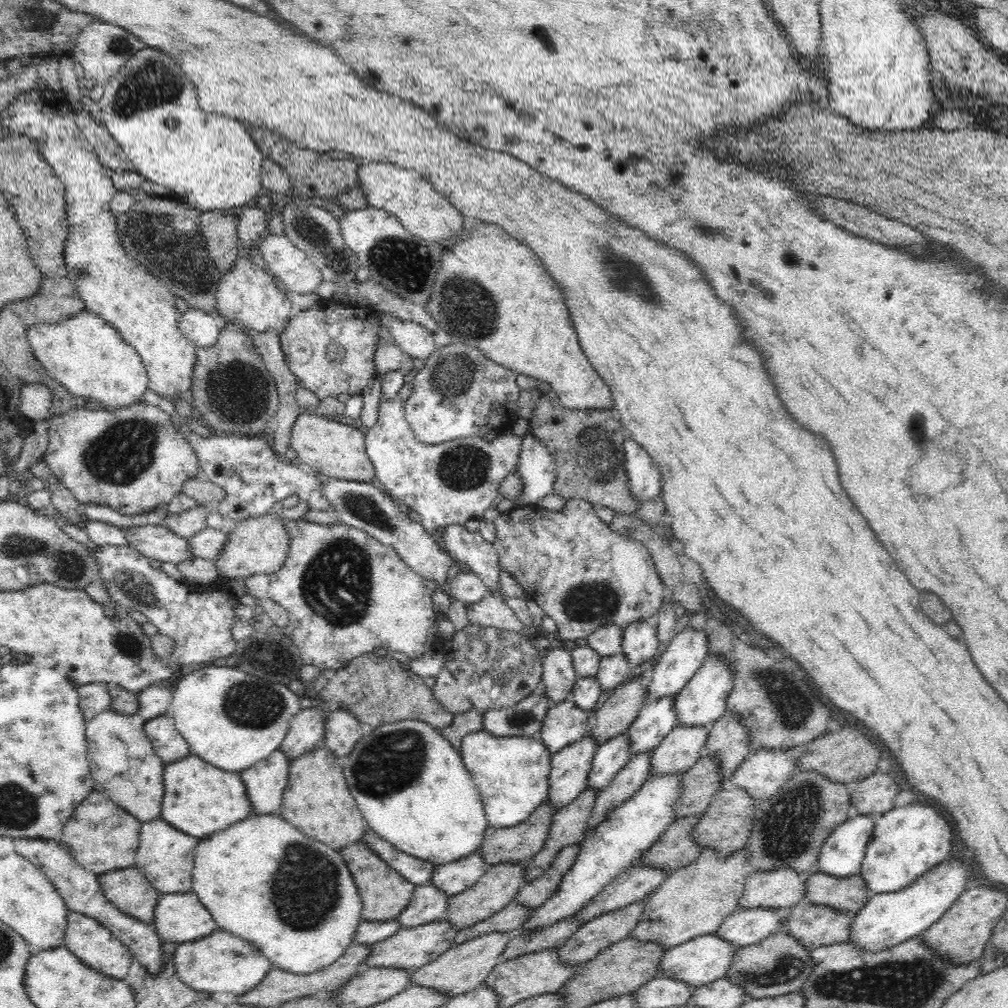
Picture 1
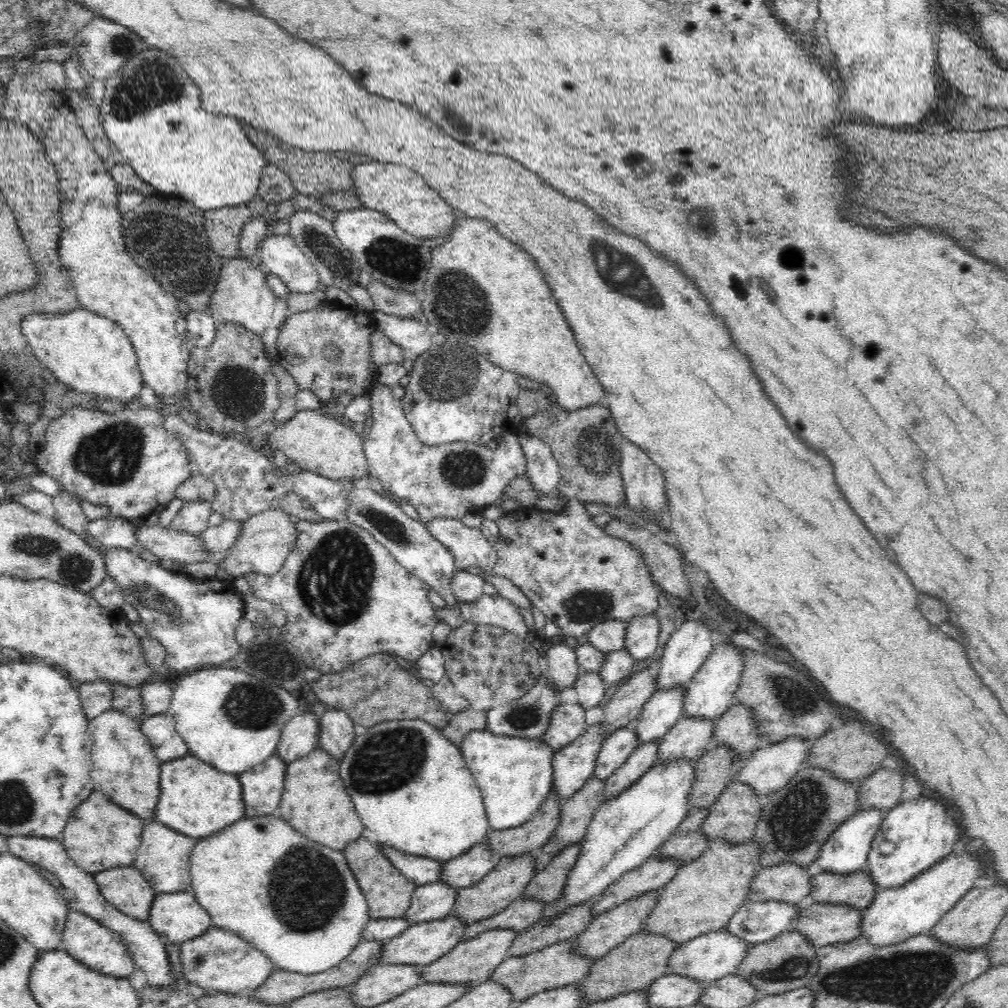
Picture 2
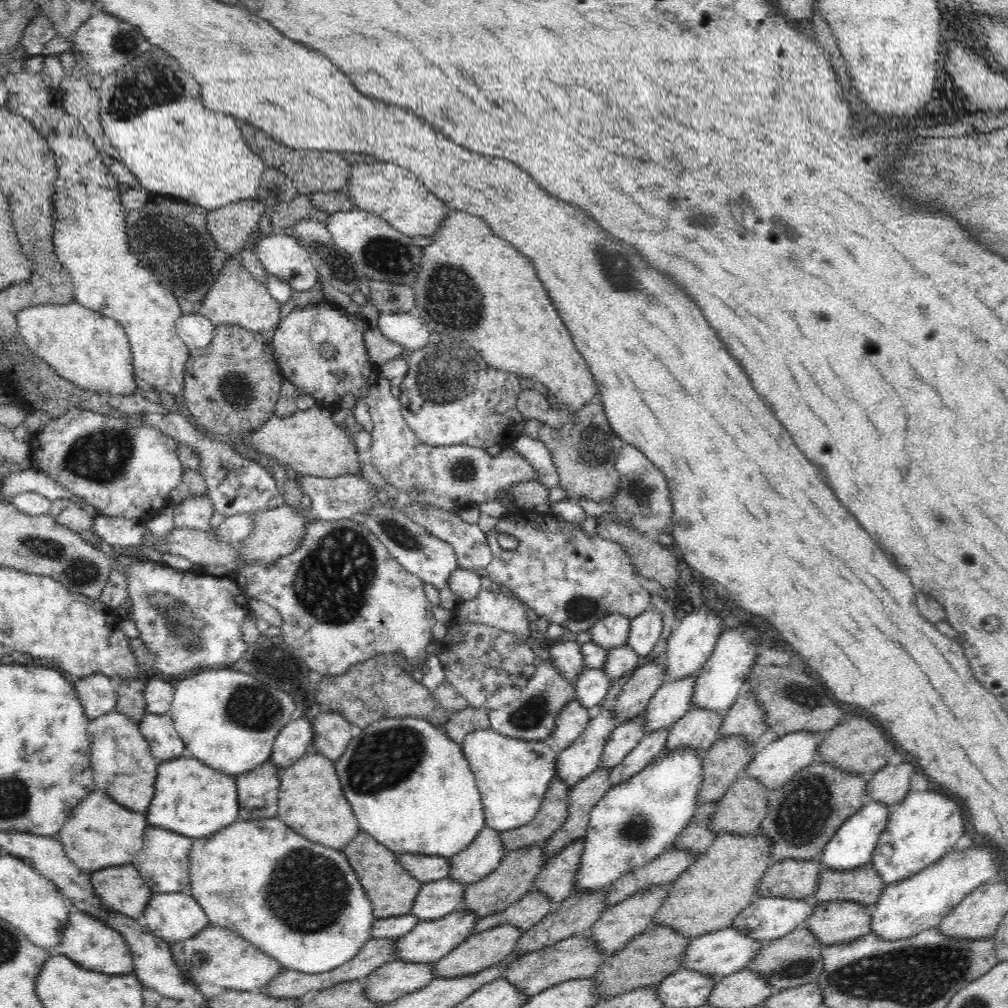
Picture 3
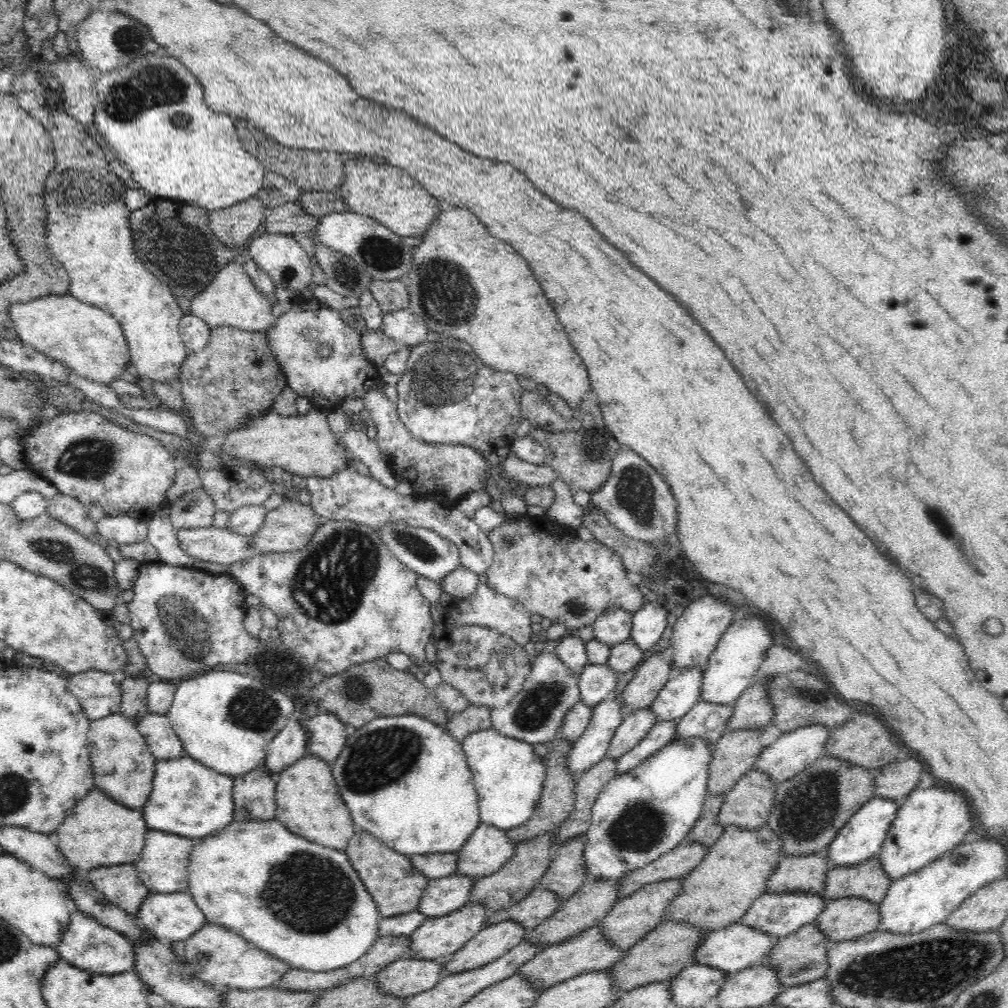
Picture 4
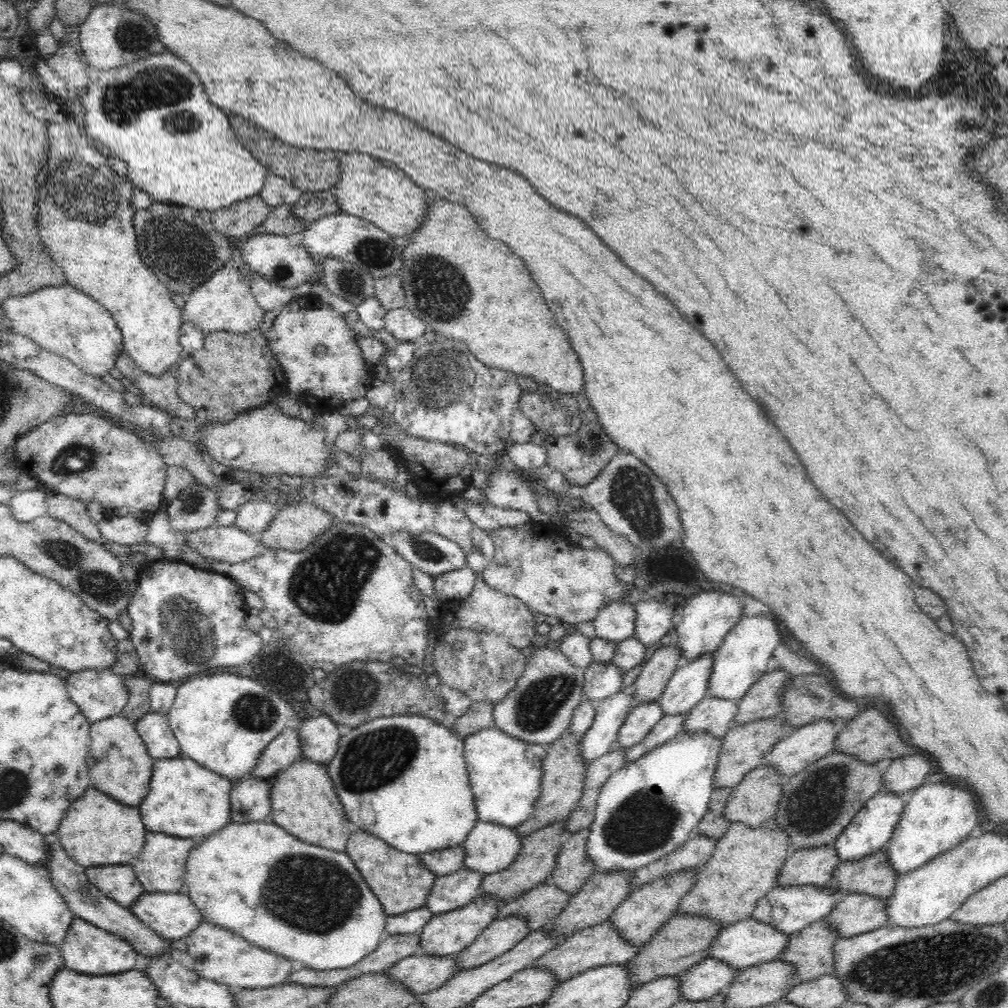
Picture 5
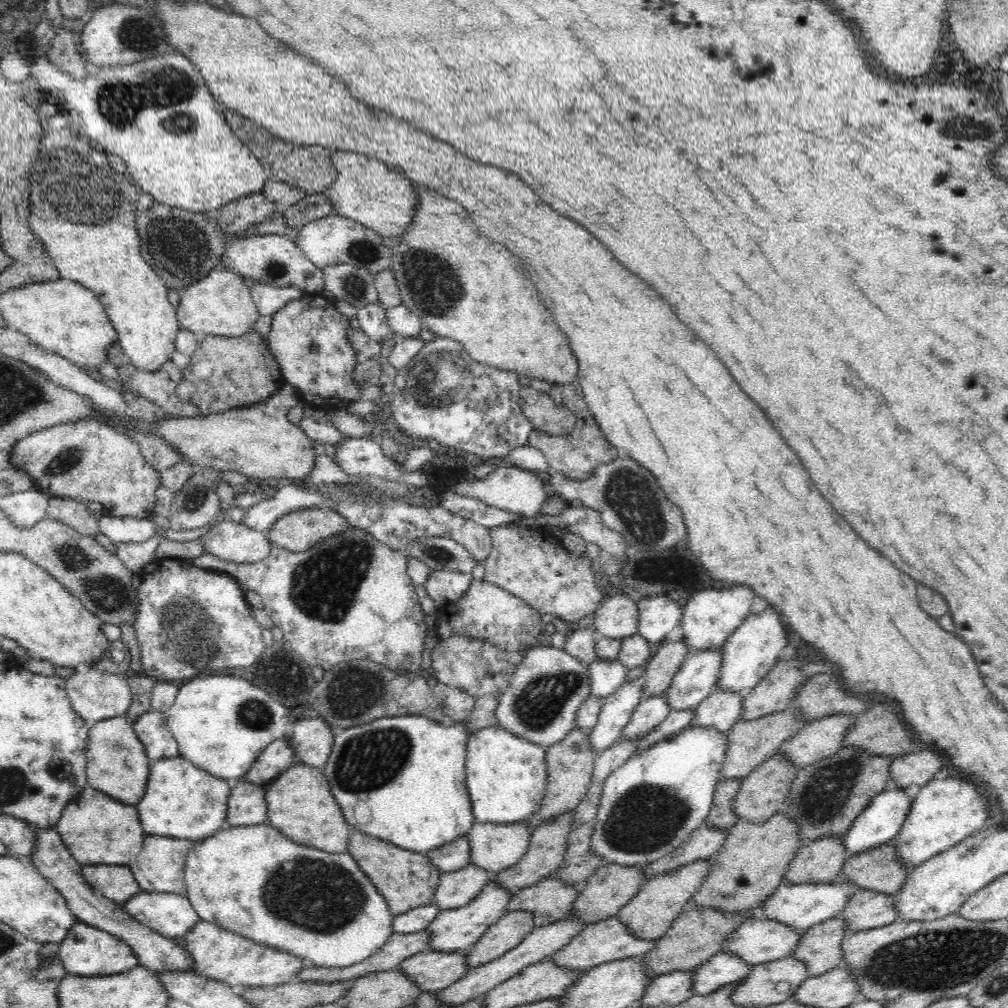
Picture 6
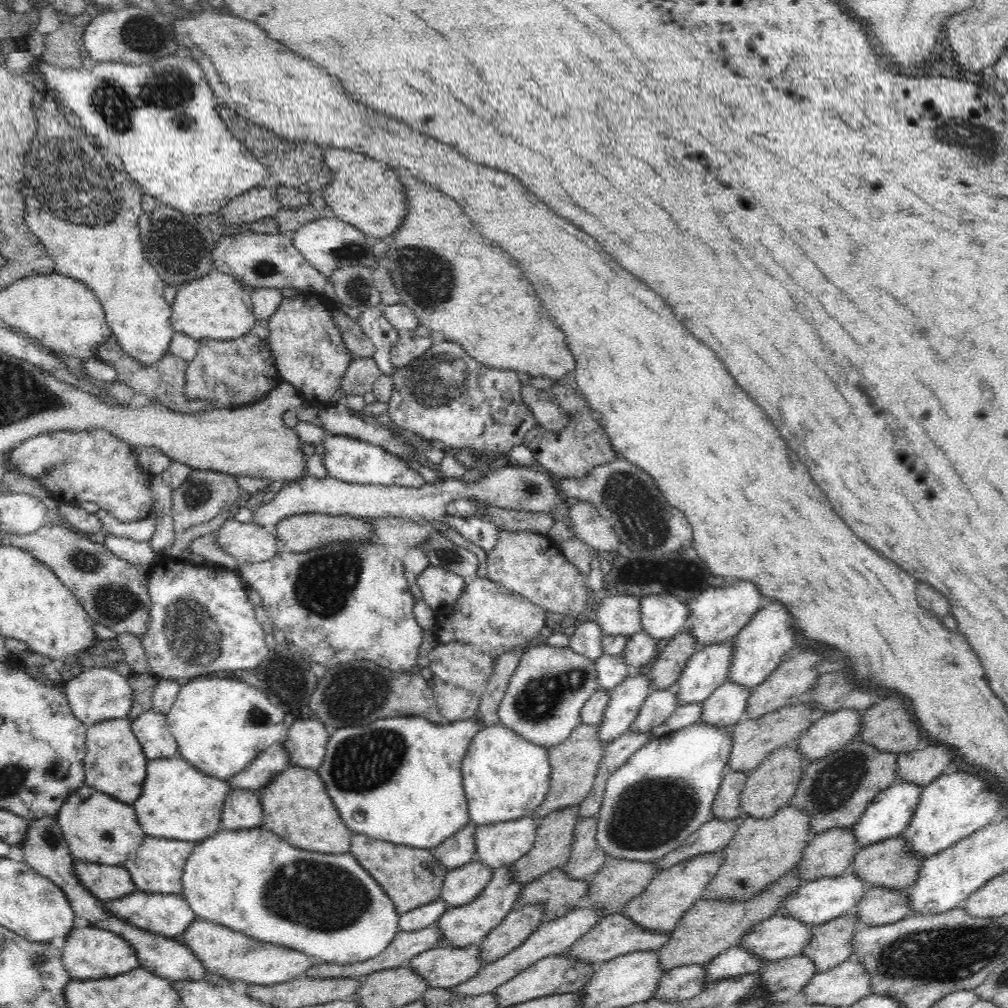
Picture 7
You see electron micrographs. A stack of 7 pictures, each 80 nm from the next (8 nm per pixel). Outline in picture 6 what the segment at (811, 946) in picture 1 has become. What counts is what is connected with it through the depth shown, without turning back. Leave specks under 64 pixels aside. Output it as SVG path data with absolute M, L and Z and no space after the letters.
M859 889L839 916L846 921L849 934L886 926L897 921L896 900L895 895Z

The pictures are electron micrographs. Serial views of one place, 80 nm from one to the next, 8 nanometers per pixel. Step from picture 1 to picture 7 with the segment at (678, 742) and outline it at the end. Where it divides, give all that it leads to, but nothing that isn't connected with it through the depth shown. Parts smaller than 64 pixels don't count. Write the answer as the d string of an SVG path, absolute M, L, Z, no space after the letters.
M727 680L702 702L701 722L732 728L738 724L741 714L746 710L751 691L734 681Z

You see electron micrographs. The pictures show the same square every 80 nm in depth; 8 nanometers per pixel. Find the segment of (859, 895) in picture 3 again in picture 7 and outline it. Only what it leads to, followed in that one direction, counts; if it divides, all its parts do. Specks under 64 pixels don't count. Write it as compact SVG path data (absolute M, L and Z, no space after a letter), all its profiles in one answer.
M903 835L887 838L882 842L860 848L852 860L852 869L866 886L880 886L887 889L903 889L906 890L916 884L918 880L918 872L922 868L922 857L914 855L910 851L910 847L906 845L907 841Z

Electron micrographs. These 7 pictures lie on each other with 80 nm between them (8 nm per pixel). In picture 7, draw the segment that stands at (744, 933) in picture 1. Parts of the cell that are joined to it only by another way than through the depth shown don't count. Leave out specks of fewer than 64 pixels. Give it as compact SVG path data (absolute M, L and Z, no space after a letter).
M850 865L840 876L822 877L815 881L804 882L796 892L788 894L782 900L777 914L790 915L790 917L794 917L812 927L822 925L852 911L856 904L862 902L862 896L866 888L866 884L862 882L858 874L854 873L854 869Z

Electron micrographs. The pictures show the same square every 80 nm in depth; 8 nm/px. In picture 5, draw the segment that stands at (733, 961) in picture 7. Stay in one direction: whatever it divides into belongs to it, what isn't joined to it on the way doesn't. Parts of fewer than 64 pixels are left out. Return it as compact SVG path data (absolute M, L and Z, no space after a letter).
M706 956L681 975L682 1001L701 1001L724 992L736 980L740 970L714 957Z

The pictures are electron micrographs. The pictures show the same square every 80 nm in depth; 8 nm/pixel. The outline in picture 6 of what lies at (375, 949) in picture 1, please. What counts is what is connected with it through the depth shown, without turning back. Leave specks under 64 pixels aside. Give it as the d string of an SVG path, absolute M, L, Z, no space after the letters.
M490 877L482 892L466 906L461 906L457 909L441 910L438 913L438 916L426 928L428 933L430 933L428 950L446 953L469 950L478 942L479 938L482 938L489 926L492 926L494 922L498 922L504 916L506 906L510 902L512 894L502 885L498 885L496 881L492 881L492 879L493 877Z

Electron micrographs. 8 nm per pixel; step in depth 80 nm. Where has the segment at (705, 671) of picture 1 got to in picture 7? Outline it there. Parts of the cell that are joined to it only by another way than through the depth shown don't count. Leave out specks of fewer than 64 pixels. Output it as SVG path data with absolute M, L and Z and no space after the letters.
M769 602L754 614L754 618L734 638L734 650L732 650L732 666L728 672L728 681L734 681L747 689L754 690L783 661L784 656L794 648L796 644L796 625L792 620L792 614L782 602Z

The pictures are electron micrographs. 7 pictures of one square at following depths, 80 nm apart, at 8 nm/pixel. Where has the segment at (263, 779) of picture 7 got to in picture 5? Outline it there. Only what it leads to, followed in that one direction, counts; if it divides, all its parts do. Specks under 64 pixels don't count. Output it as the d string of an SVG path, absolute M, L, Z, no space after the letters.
M293 723L266 746L250 776L272 780L280 771L286 770L300 758L299 734Z

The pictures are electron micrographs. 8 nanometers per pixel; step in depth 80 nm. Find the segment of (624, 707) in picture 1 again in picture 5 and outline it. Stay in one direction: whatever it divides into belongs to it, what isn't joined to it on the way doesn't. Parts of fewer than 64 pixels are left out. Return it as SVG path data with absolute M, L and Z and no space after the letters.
M676 644L663 646L645 660L640 674L629 688L634 695L633 708L662 696L668 681L681 664L680 650Z

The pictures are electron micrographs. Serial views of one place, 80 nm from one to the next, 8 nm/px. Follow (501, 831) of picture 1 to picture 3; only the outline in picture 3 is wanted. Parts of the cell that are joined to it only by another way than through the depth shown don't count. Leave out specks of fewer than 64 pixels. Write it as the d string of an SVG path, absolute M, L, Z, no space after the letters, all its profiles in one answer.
M555 773L546 789L541 807L534 820L512 830L500 832L500 841L505 850L518 850L520 847L540 845L546 842L565 822L568 816L570 785Z

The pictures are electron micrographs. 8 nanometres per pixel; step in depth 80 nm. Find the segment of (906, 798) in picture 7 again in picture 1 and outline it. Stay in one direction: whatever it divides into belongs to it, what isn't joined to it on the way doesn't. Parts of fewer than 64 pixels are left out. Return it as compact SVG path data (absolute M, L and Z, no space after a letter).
M853 813L838 825L821 848L819 872L835 877L860 873L876 819L873 815Z

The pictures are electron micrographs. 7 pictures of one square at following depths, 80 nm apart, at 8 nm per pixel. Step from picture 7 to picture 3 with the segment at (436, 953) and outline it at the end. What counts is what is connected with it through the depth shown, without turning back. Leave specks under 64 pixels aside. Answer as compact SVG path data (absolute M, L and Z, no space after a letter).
M392 960L364 980L364 995L372 1002L388 1004L428 986L435 979L433 964Z

